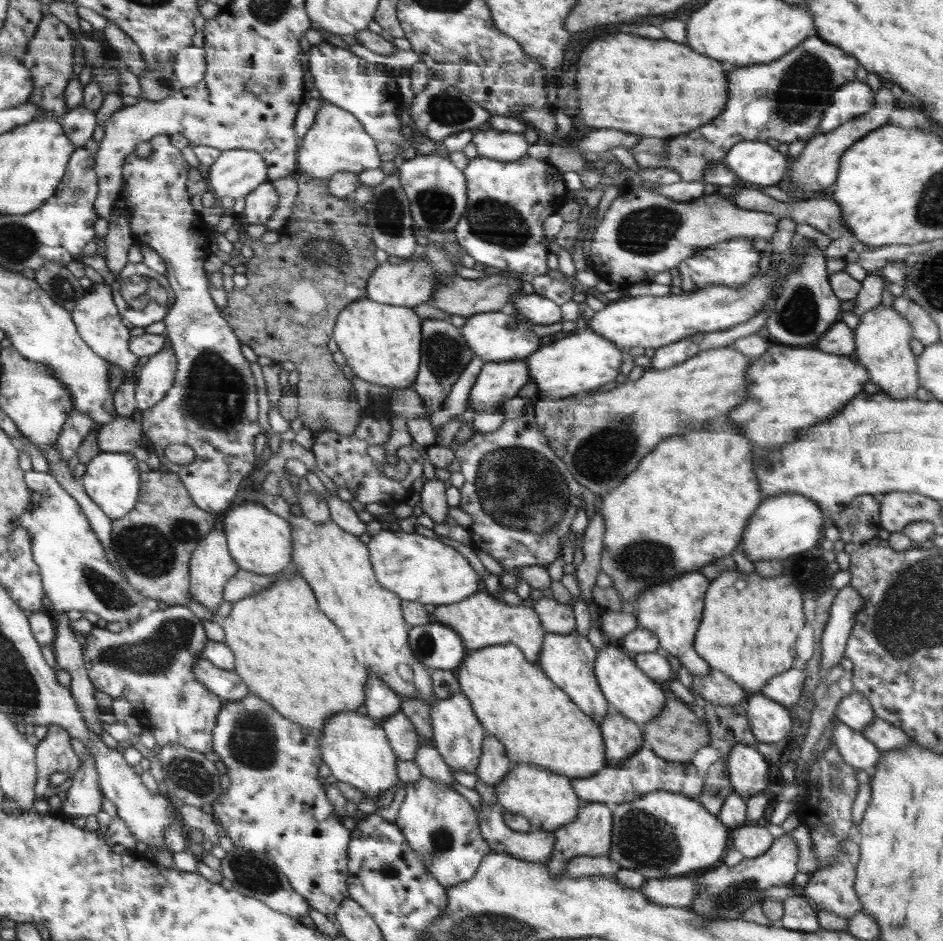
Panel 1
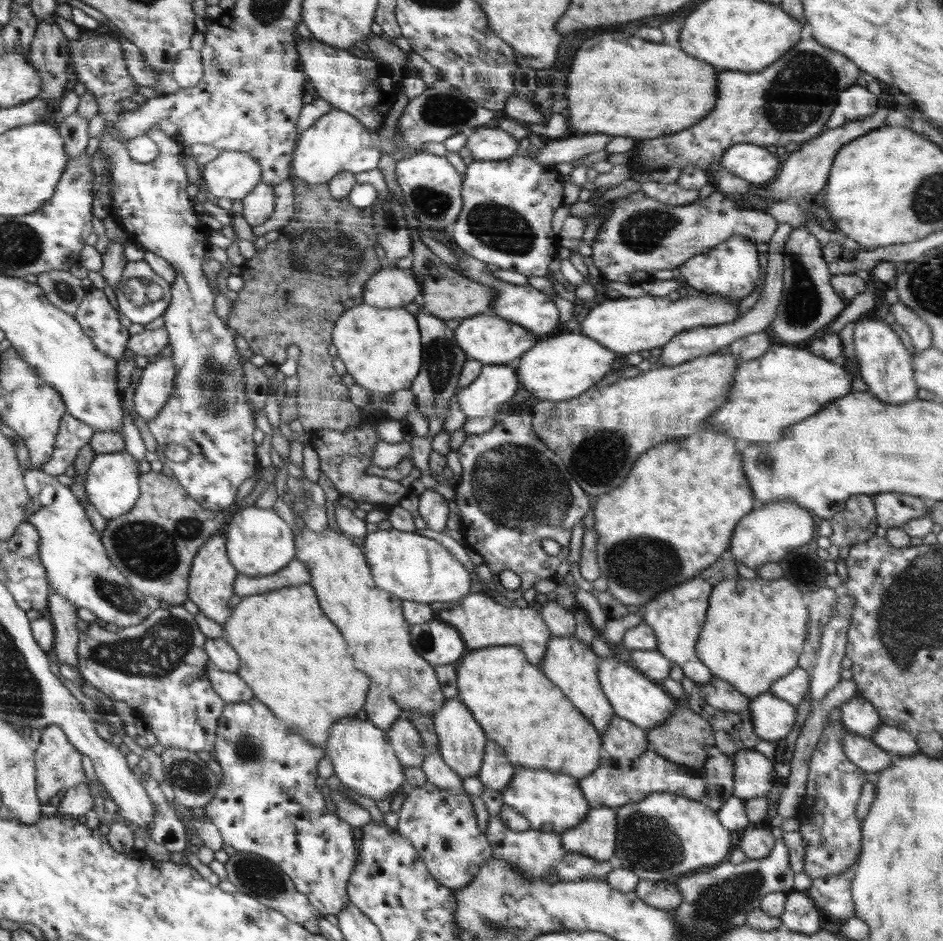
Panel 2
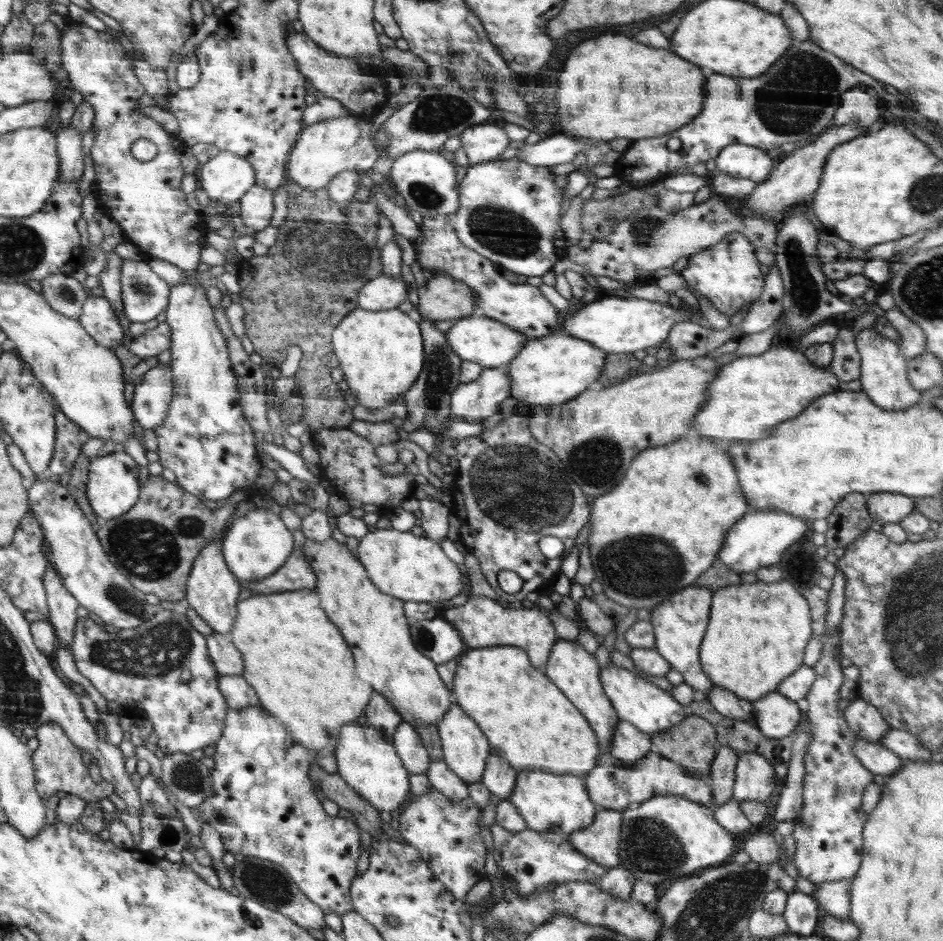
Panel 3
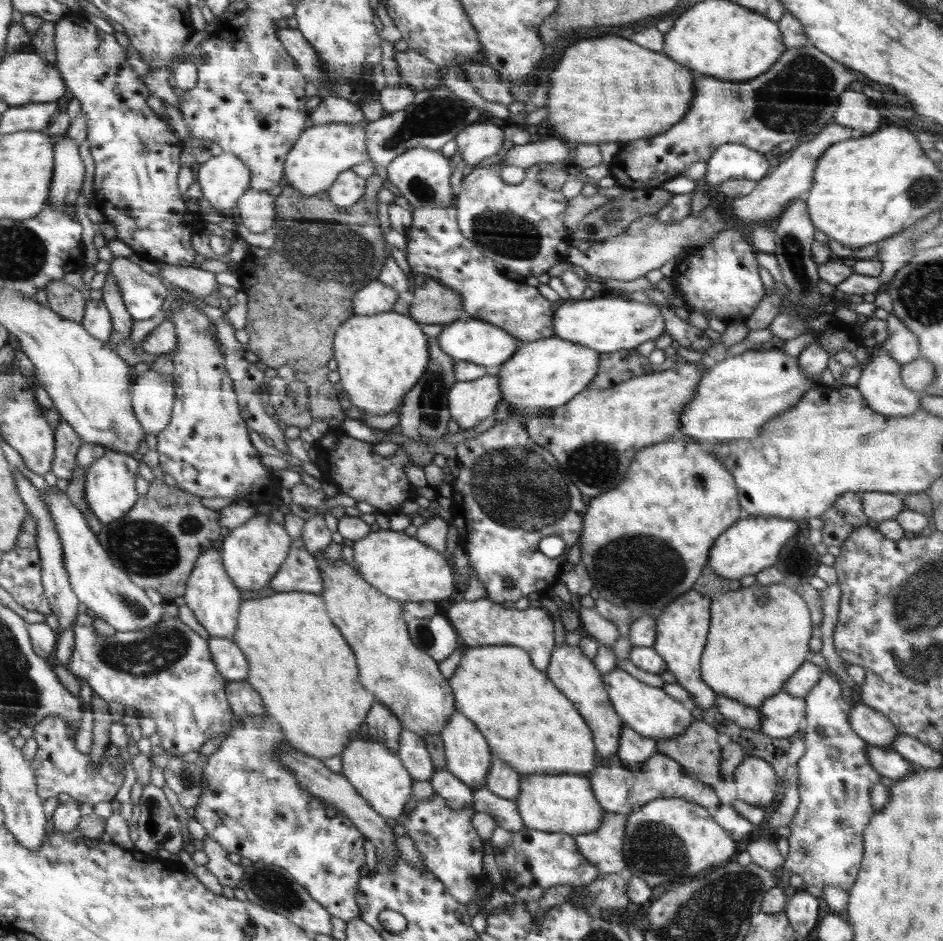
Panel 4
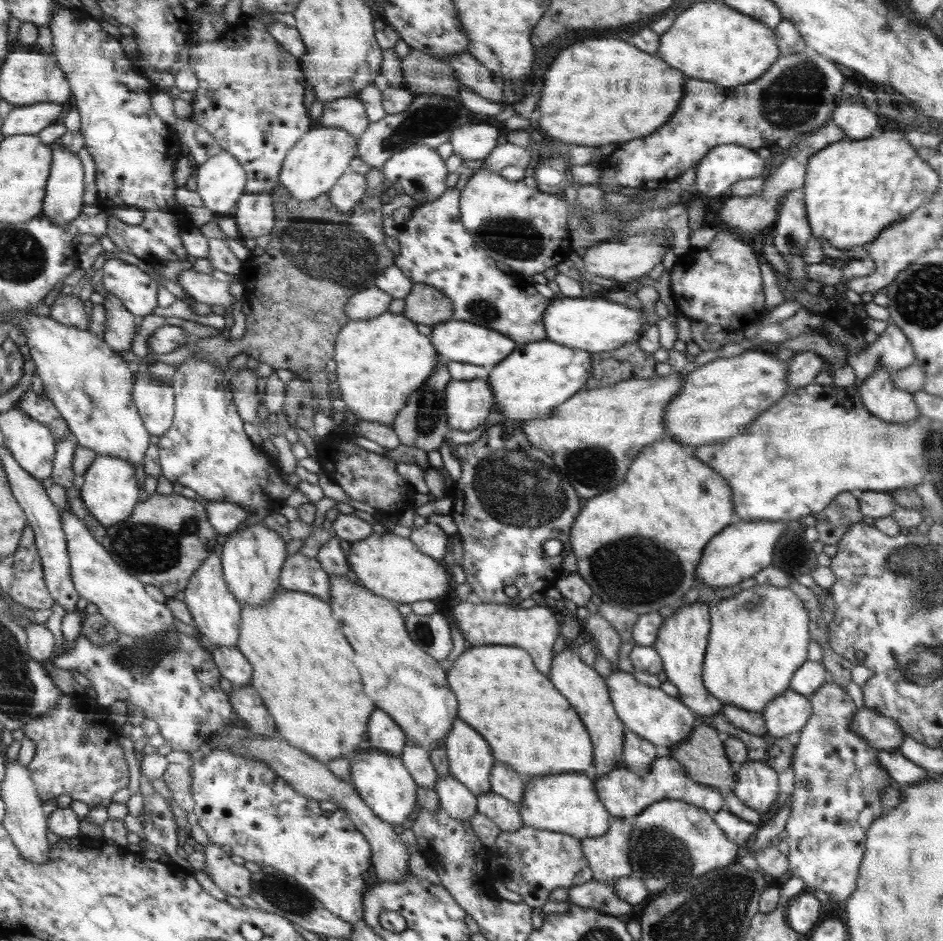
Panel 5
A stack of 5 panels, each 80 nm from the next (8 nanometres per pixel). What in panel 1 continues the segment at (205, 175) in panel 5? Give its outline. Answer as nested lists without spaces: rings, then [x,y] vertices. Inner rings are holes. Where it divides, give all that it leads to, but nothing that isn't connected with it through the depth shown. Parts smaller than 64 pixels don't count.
[[[244,148],[221,152],[206,174],[209,190],[218,198],[245,197],[269,181],[269,164],[262,154]]]

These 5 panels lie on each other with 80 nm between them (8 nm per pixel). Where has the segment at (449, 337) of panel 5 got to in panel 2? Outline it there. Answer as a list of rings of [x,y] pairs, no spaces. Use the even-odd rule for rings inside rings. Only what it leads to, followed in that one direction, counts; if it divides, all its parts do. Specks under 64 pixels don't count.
[[[482,313],[461,319],[459,326],[454,331],[457,344],[460,345],[468,358],[478,360],[483,365],[516,362],[538,342],[538,338],[528,328],[514,324],[495,314]]]

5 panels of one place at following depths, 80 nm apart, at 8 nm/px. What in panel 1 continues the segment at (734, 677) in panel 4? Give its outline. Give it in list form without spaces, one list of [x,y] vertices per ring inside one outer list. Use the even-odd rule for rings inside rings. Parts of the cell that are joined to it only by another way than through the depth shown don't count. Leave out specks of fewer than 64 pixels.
[[[732,570],[722,573],[712,581],[705,594],[703,617],[694,640],[694,649],[714,670],[723,672],[745,692],[760,692],[761,688],[773,677],[793,667],[796,656],[794,645],[806,617],[802,611],[804,594],[796,590],[788,578],[764,578],[758,573],[740,573]]]

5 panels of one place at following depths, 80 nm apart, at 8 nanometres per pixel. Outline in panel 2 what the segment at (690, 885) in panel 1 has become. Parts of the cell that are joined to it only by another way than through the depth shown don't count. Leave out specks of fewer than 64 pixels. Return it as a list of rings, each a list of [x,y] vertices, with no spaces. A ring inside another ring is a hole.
[[[639,880],[635,888],[635,893],[640,900],[646,904],[672,910],[676,905],[681,903],[681,892],[679,892],[678,880],[675,882],[666,881],[646,881]]]

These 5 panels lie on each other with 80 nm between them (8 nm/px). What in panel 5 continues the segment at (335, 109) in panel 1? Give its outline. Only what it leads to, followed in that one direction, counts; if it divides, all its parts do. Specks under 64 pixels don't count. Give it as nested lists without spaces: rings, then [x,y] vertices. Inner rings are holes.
[[[316,125],[302,136],[285,157],[278,187],[292,193],[296,200],[308,200],[326,194],[344,175],[344,170],[348,170],[352,158],[356,158],[358,143],[359,138],[348,129]]]

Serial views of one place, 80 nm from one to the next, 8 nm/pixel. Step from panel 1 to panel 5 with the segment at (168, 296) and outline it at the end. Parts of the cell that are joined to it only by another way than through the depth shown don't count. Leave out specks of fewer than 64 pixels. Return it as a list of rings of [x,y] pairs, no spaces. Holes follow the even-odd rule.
[[[108,259],[103,265],[103,282],[107,292],[113,292],[124,307],[137,319],[148,316],[156,308],[158,286],[140,268],[120,259]]]

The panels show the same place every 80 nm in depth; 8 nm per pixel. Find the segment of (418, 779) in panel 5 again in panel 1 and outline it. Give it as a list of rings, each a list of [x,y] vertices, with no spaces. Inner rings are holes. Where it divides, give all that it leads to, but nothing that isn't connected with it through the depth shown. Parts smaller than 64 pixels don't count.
[[[398,711],[384,718],[380,726],[385,730],[394,754],[400,760],[413,761],[420,745],[420,736],[411,720],[402,711]]]

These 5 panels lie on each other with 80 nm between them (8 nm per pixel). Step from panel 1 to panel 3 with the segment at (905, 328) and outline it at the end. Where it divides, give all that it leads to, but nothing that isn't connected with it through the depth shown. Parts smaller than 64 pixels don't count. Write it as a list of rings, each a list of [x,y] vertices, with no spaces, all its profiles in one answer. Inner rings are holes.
[[[868,328],[860,331],[855,337],[857,351],[861,356],[861,390],[870,400],[884,410],[906,410],[914,406],[920,398],[921,391],[916,390],[907,377],[907,360],[899,351],[896,342],[880,337],[874,329]]]

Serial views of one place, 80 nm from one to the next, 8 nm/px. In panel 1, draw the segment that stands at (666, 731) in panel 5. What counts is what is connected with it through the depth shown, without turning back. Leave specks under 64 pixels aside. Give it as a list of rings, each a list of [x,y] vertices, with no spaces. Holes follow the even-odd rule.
[[[606,646],[598,650],[597,662],[594,665],[596,669],[597,680],[602,687],[606,700],[610,701],[615,711],[633,720],[639,727],[650,722],[655,716],[658,716],[666,704],[666,696],[662,688],[659,688],[657,681],[646,676],[638,667],[635,661],[635,653],[624,654],[616,646]]]

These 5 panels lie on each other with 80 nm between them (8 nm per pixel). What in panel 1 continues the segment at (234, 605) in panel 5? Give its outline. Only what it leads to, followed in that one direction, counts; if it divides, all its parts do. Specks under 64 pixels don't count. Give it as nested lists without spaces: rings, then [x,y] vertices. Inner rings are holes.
[[[214,529],[197,545],[190,560],[190,569],[190,592],[194,600],[206,606],[216,617],[215,610],[225,601],[225,585],[240,571],[240,566],[228,551],[223,529]]]

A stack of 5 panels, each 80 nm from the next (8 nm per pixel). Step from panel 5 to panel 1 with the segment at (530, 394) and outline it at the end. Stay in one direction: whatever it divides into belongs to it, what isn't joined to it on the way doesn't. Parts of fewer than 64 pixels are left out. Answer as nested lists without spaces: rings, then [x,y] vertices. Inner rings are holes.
[[[587,329],[563,334],[550,342],[543,341],[540,348],[525,357],[525,360],[528,360],[530,380],[536,383],[541,398],[568,398],[615,380],[620,371],[621,354],[622,350],[612,340]]]

